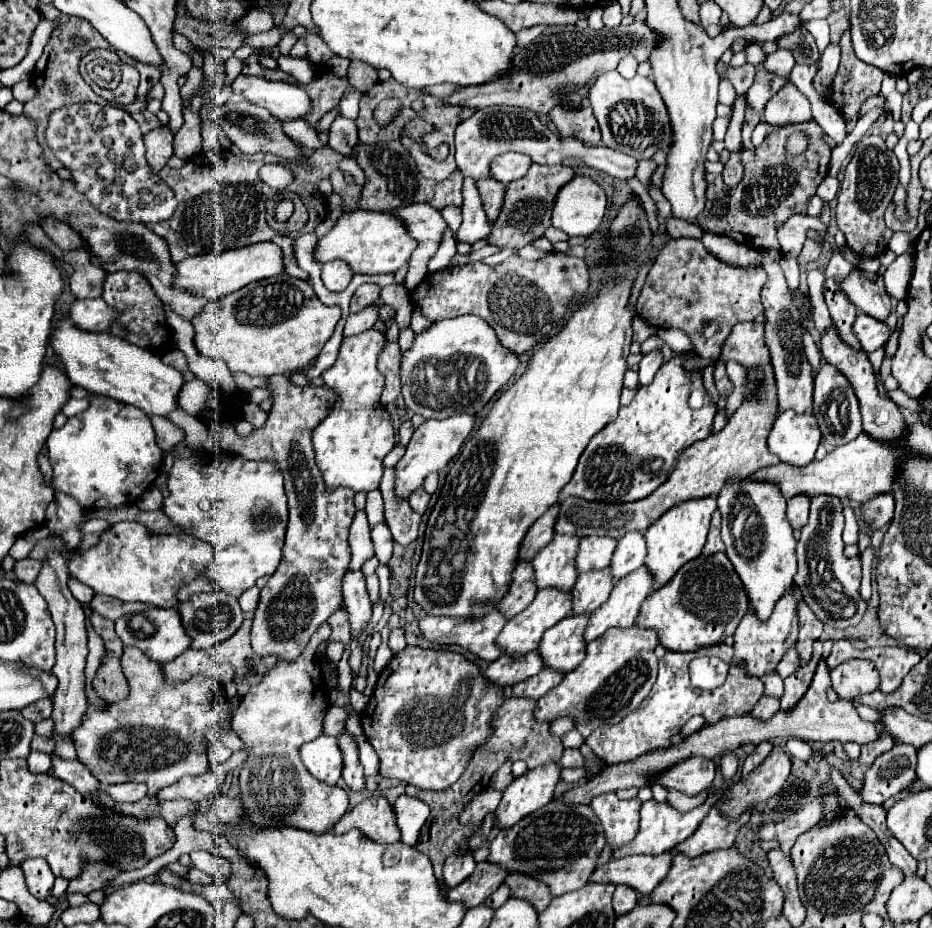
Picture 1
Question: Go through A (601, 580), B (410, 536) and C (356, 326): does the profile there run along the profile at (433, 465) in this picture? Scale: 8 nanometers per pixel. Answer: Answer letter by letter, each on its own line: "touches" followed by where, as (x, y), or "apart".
A: apart
B: touches (393, 489)
C: apart

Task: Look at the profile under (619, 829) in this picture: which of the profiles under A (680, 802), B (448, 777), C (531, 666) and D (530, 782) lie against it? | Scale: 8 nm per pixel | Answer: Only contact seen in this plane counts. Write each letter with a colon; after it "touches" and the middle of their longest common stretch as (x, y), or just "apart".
A: apart
B: apart
C: apart
D: apart

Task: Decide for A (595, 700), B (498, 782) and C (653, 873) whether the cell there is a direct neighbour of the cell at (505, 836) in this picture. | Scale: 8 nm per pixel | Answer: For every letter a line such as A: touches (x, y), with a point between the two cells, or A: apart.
A: apart
B: apart
C: touches (592, 872)

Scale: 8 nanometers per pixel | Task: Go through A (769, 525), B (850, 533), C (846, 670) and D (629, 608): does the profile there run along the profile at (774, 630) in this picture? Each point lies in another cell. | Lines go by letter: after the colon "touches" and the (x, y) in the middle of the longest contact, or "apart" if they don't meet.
A: touches (771, 610)
B: apart
C: apart
D: apart

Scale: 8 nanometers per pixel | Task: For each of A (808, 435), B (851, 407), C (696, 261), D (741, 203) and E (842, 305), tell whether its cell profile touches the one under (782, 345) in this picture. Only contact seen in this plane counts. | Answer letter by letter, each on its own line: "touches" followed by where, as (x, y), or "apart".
A: touches (795, 411)
B: touches (812, 393)
C: touches (762, 287)
D: touches (770, 248)
E: apart

